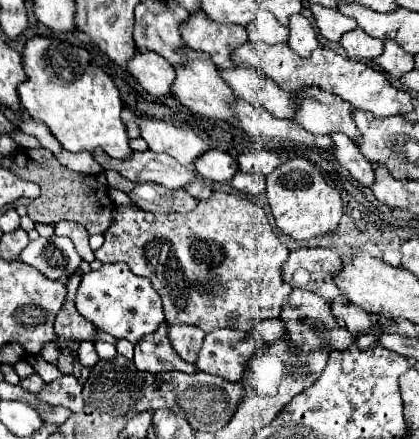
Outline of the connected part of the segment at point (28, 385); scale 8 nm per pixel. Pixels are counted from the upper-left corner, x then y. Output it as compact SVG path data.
M33 373L31 377L21 379L21 387L23 387L23 389L27 389L27 391L31 391L31 393L35 393L35 395L43 389L43 385L45 385L45 383L37 373Z

